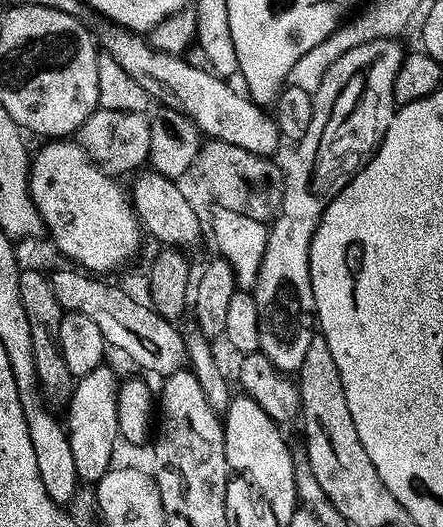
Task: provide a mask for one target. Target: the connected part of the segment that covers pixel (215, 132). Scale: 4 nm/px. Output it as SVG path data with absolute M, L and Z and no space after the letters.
M121 27L106 28L110 29L103 31L102 41L100 37L101 48L110 53L112 59L116 59L116 63L120 63L120 67L124 67L124 71L128 71L128 75L132 75L132 79L136 79L140 83L140 87L144 87L144 91L148 91L151 99L155 102L162 101L158 103L161 103L165 108L180 111L188 119L192 119L197 125L199 133L207 138L232 143L236 147L244 147L244 151L255 153L261 157L273 158L275 156L274 152L278 149L278 141L280 142L278 124L263 106L250 100L245 92L239 91L237 93L230 86L229 80L215 75L209 68L201 67L202 69L197 69L196 66L182 61L186 59L181 56L160 52L150 44L145 36L132 33L130 30Z

